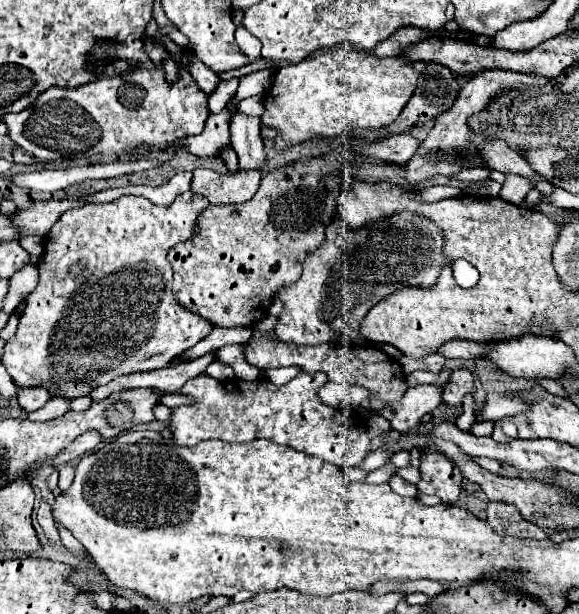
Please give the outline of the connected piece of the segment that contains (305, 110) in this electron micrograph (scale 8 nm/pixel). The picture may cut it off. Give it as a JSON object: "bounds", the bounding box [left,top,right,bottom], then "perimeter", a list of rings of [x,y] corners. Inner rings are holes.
{"bounds":[261,49,425,151],"perimeter":[[[331,49],[275,71],[261,123],[279,131],[279,139],[275,139],[275,149],[279,151],[313,135],[335,137],[357,129],[381,129],[397,119],[423,69],[425,63],[405,63],[401,57],[379,59],[367,51]]]}

